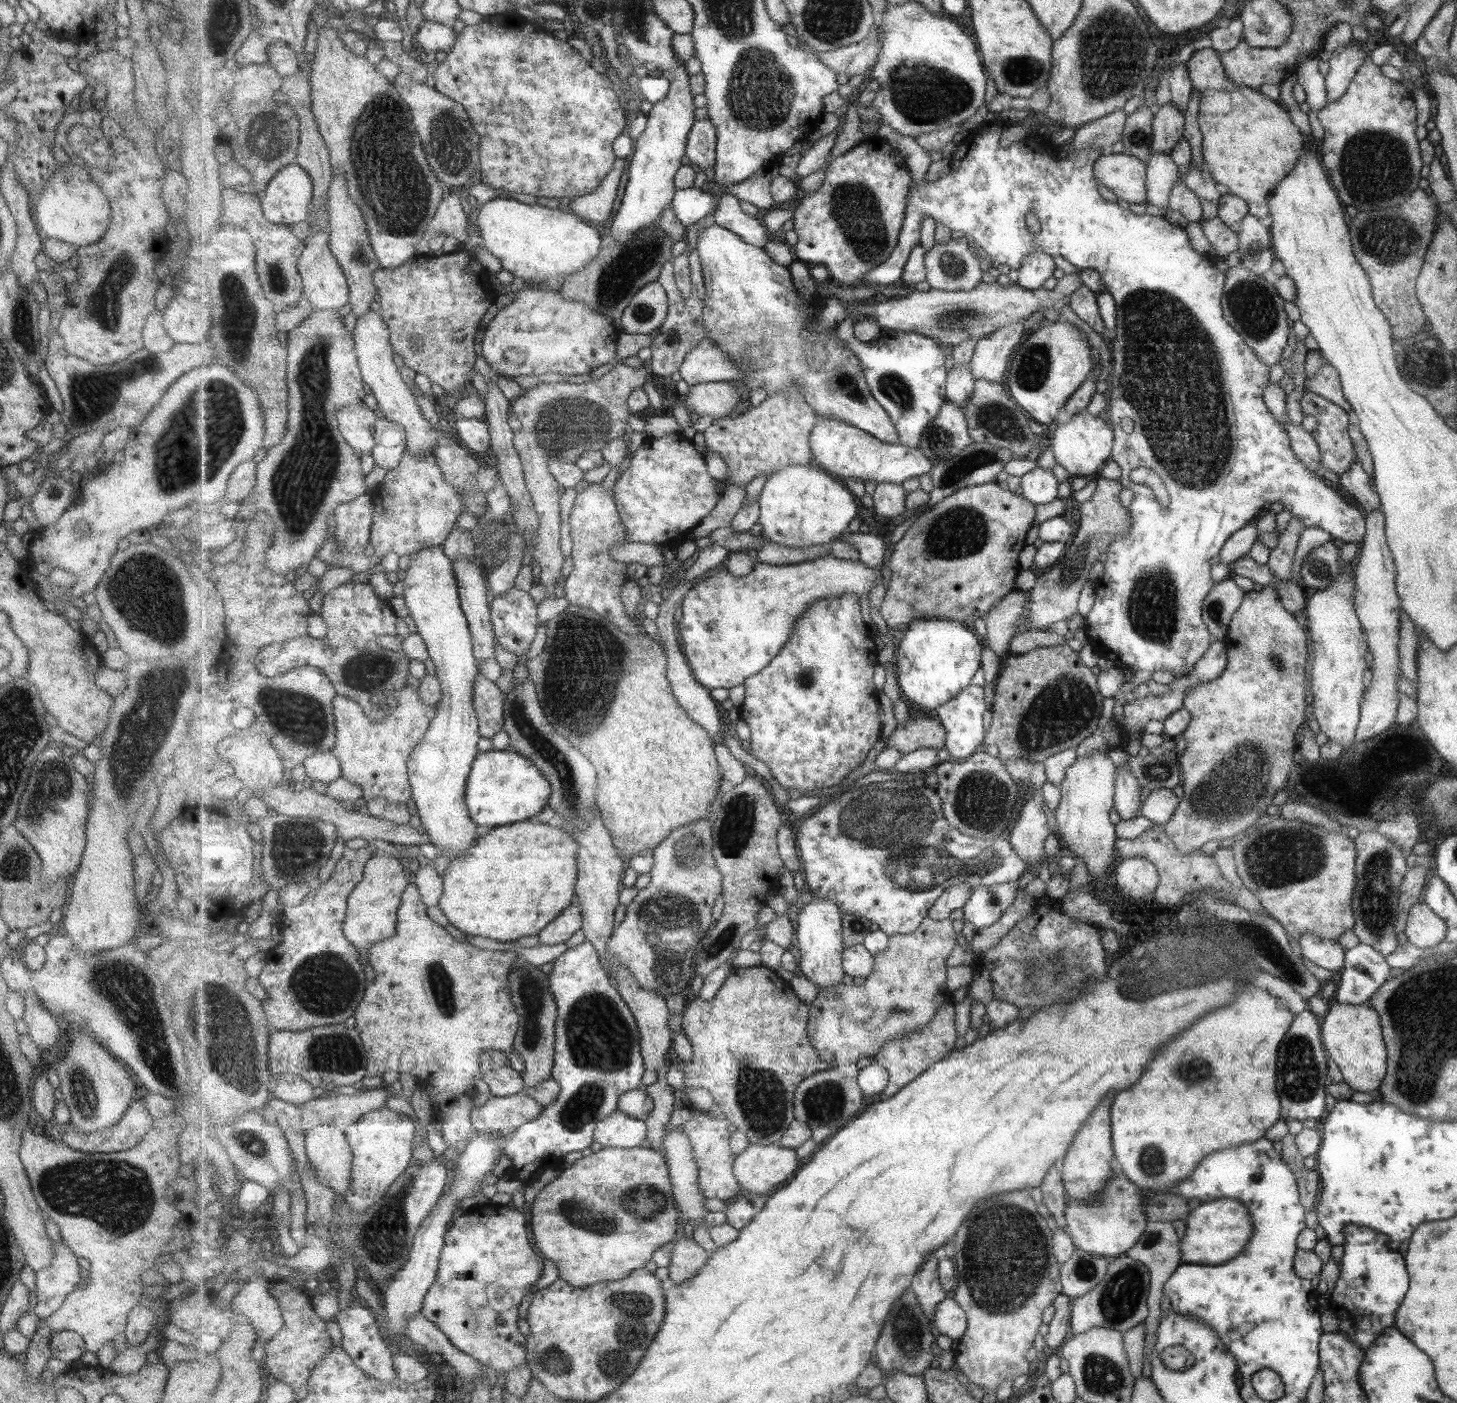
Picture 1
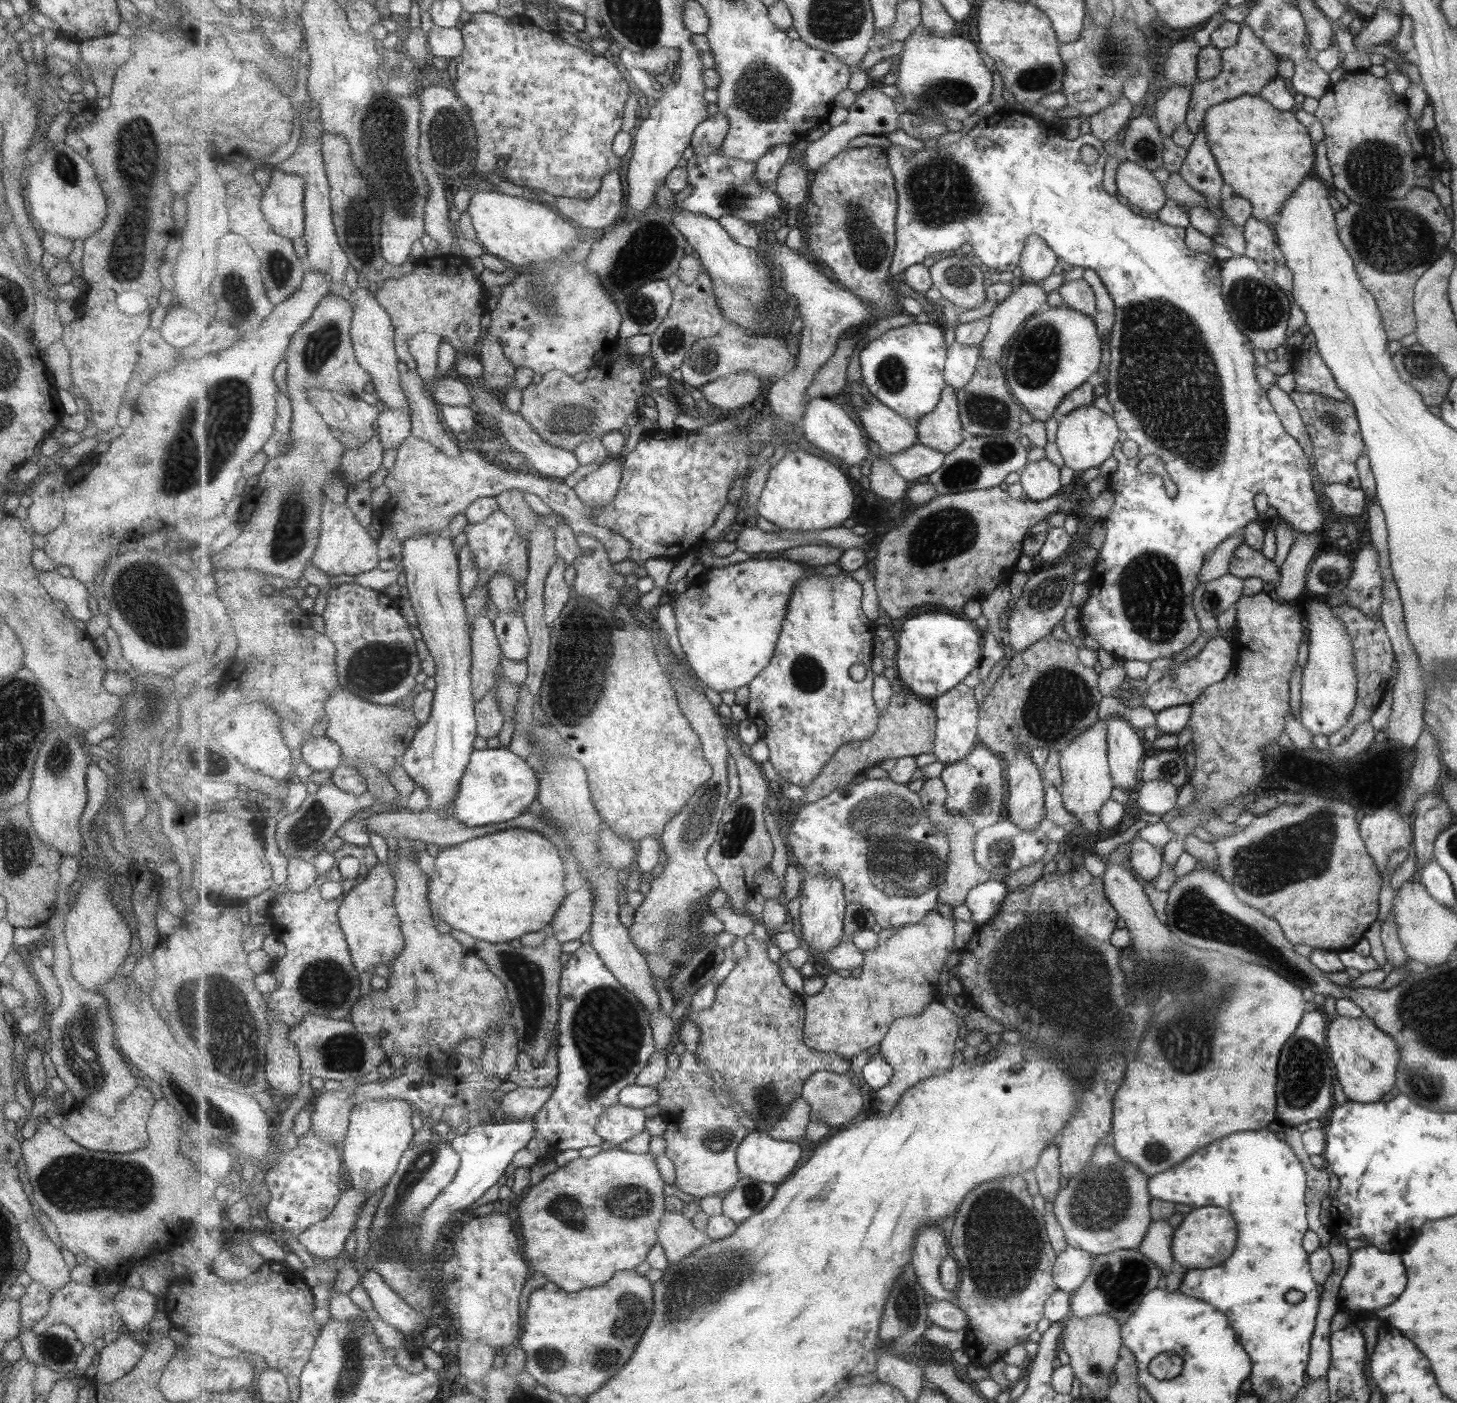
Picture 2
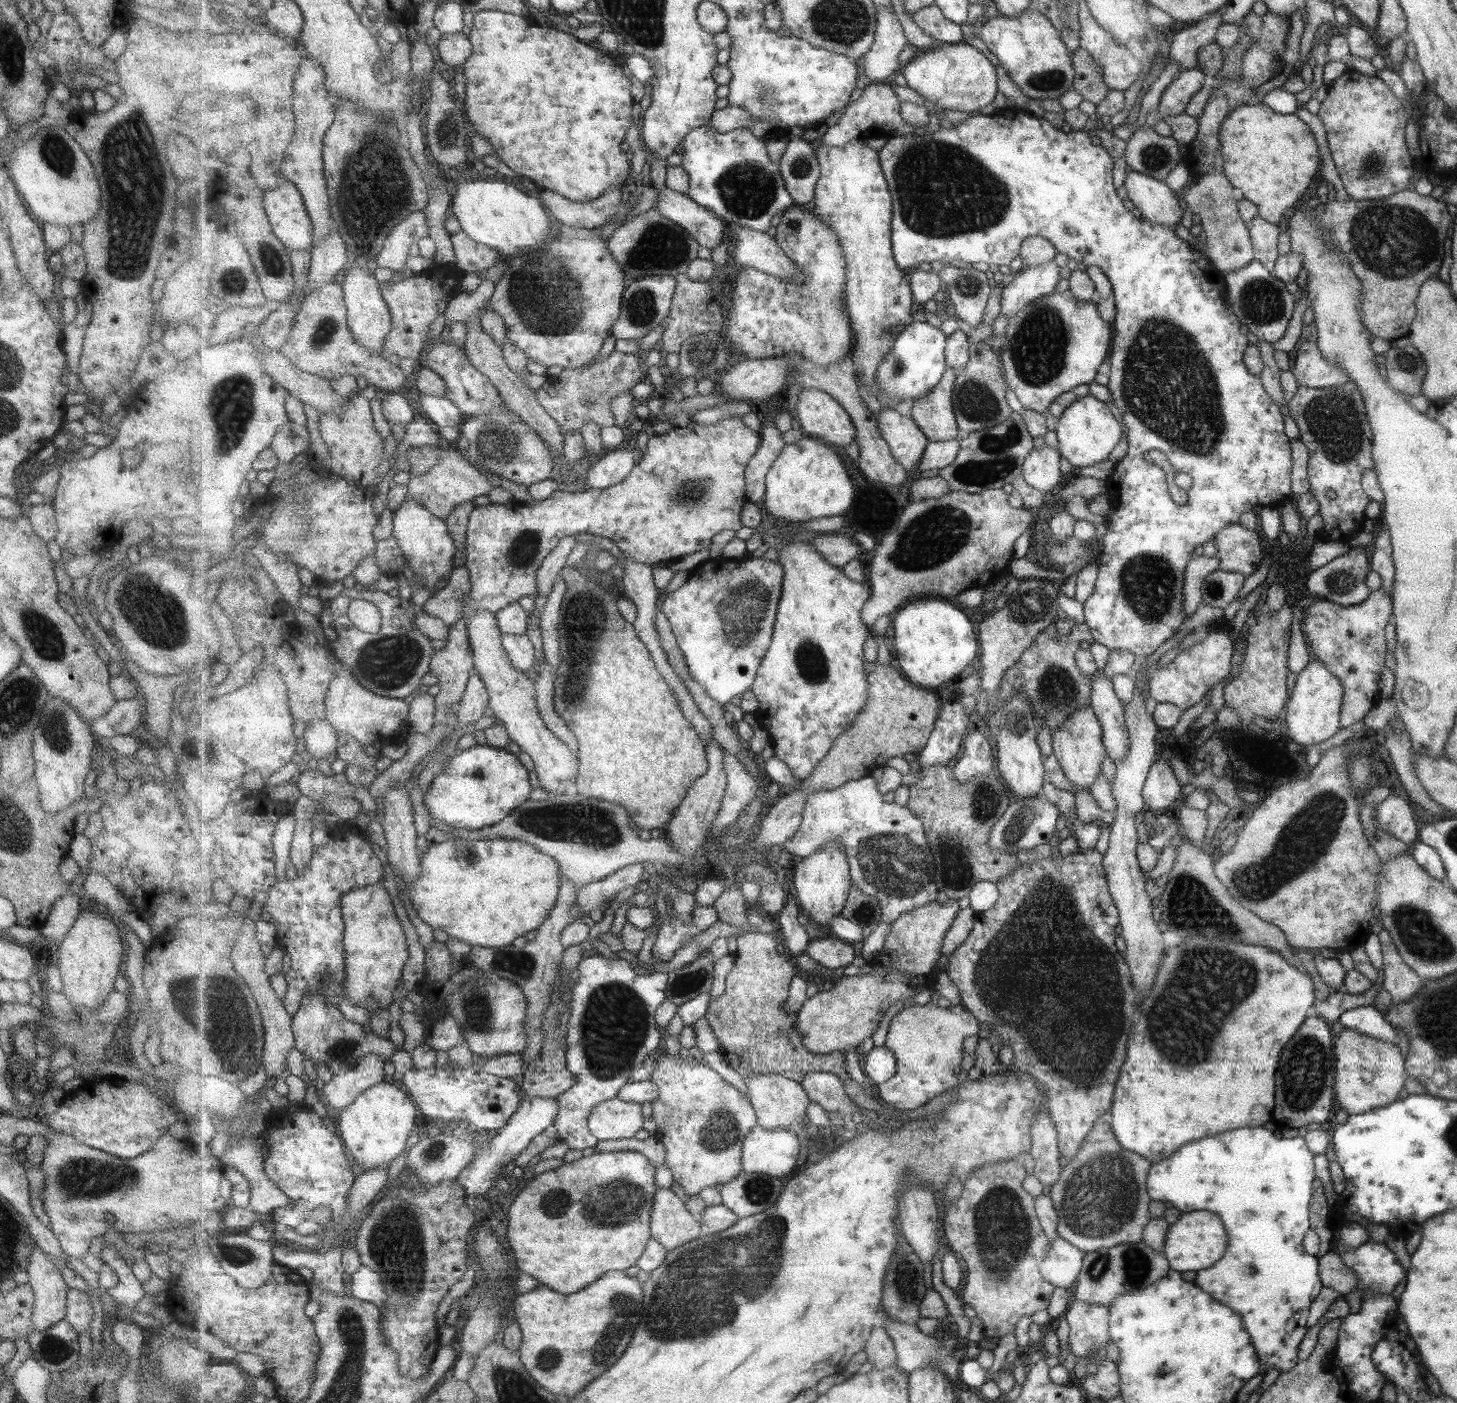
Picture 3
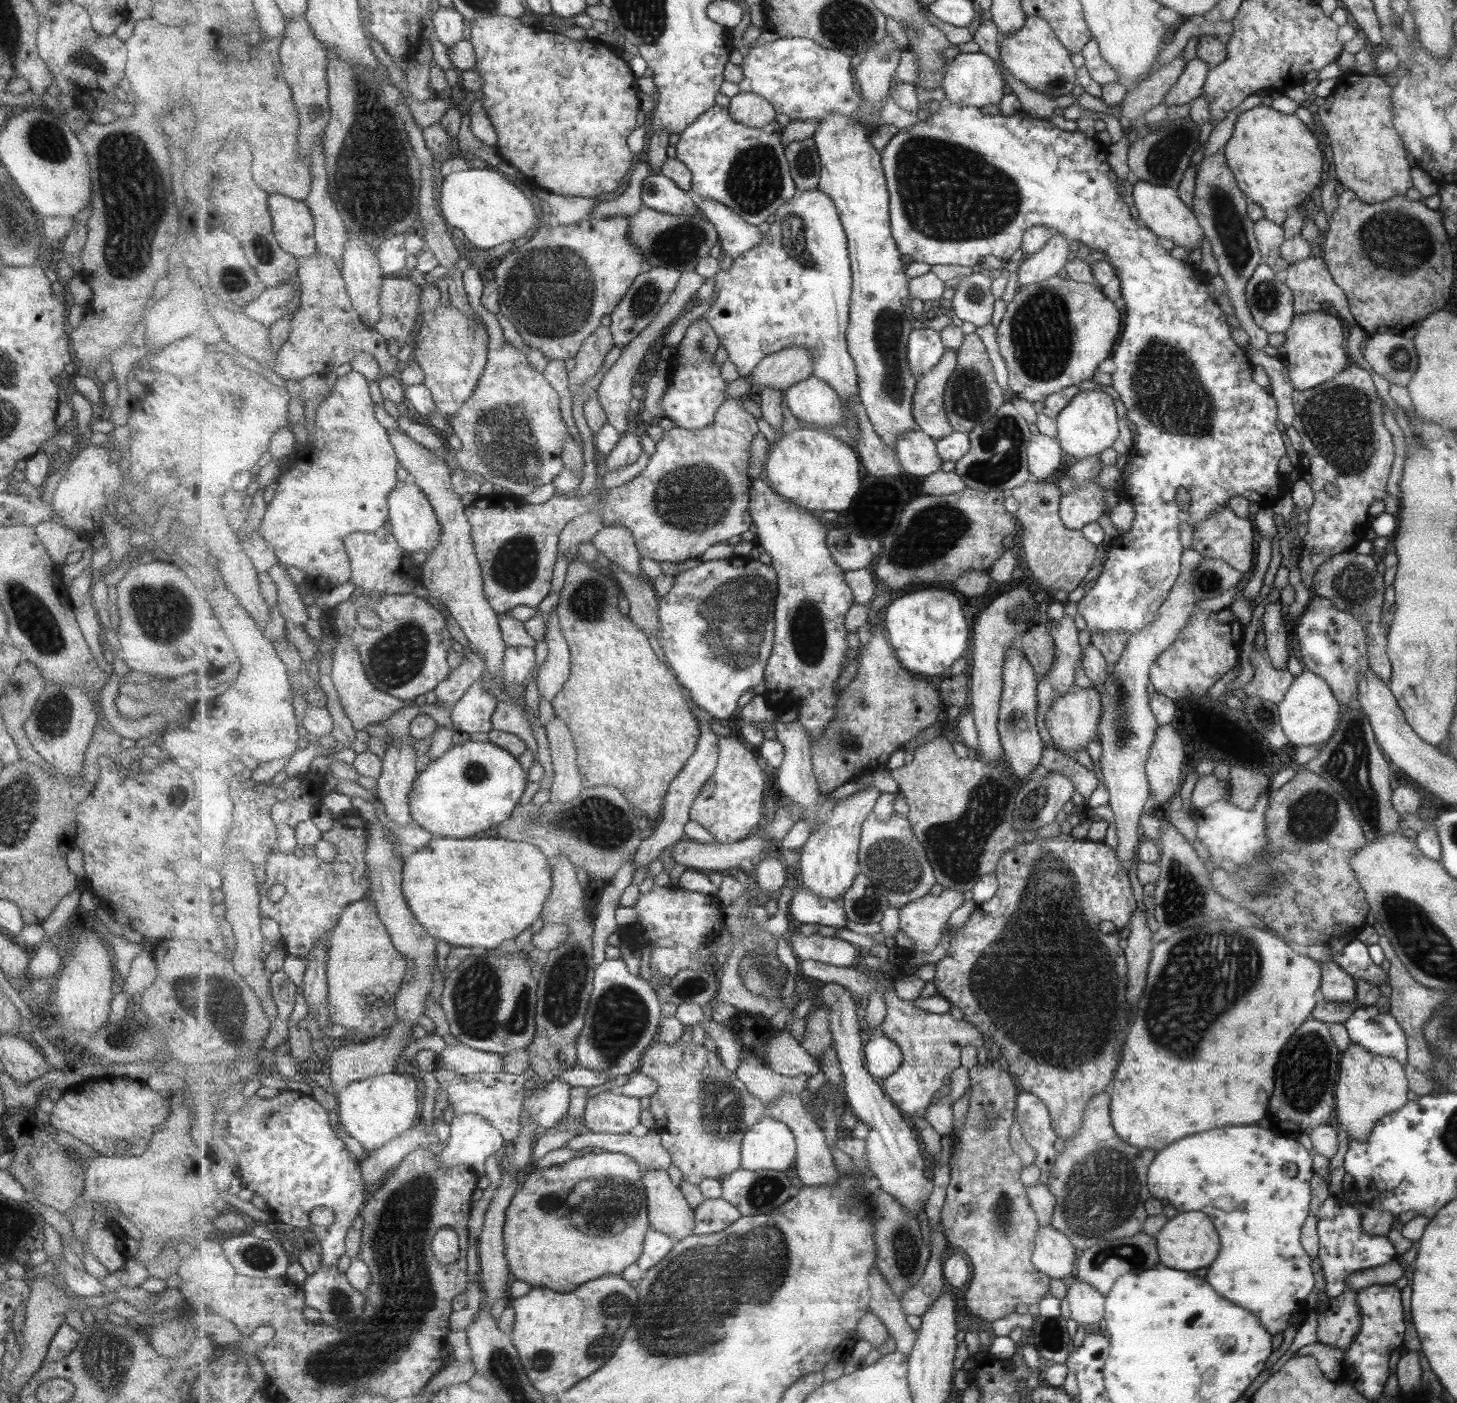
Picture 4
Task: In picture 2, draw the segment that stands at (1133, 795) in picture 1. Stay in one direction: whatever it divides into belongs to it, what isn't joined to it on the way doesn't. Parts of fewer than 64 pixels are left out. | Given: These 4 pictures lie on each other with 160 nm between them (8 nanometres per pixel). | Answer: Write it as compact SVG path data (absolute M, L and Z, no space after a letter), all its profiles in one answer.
M1110 714L1105 724L1108 742L1107 761L1113 786L1122 788L1127 793L1137 790L1143 756L1141 735L1129 727L1119 715Z

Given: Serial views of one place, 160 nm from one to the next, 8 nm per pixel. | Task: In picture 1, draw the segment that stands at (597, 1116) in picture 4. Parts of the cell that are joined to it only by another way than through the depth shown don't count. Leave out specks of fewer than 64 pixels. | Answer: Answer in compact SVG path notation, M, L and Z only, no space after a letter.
M621 1110L601 1121L594 1134L594 1140L604 1148L633 1149L640 1147L645 1138L648 1138L646 1121L631 1118Z

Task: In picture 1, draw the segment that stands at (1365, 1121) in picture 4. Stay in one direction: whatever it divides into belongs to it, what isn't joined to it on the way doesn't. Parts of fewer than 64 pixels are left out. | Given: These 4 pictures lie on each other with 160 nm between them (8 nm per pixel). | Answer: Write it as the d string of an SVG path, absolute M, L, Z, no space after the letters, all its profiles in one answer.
M1333 1002L1327 1008L1321 1025L1321 1038L1325 1050L1338 1066L1343 1077L1353 1092L1375 1090L1385 1074L1387 1064L1387 1047L1384 1045L1383 1031L1377 1010L1367 1003L1337 1003Z

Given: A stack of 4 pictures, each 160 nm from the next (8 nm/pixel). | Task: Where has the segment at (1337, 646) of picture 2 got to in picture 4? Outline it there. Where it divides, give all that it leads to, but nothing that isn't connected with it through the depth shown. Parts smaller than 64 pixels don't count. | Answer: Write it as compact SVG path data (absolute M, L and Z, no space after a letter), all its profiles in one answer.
M1303 670L1289 686L1284 700L1277 705L1279 726L1282 728L1289 744L1295 748L1298 746L1322 745L1329 740L1338 724L1341 707L1336 701L1333 690L1325 679L1313 674L1313 671Z

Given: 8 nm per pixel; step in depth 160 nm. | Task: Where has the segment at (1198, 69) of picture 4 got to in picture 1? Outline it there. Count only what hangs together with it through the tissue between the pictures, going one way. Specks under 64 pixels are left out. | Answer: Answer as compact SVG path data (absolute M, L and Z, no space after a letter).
M1170 103L1158 107L1152 117L1151 150L1152 155L1157 153L1168 154L1177 146L1184 135L1184 115Z

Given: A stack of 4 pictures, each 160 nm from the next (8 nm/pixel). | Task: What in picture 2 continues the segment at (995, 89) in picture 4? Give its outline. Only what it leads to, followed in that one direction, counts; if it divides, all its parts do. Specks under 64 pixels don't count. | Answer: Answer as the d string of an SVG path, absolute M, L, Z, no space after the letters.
M921 24L913 30L913 36L905 41L902 51L898 54L895 64L891 67L891 72L897 77L897 88L901 92L899 98L895 98L895 104L900 112L916 114L924 118L932 118L943 123L947 120L960 120L973 116L981 106L985 106L991 100L993 94L993 76L991 76L992 66L983 62L977 44L971 40L965 40L961 36L953 38L939 38L931 36L927 28Z

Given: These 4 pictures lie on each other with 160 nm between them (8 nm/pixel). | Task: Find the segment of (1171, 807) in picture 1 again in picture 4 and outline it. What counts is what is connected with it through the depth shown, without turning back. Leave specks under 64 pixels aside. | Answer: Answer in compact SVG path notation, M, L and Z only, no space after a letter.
M1173 723L1158 725L1144 769L1148 775L1149 794L1160 812L1178 793L1183 757L1181 738Z

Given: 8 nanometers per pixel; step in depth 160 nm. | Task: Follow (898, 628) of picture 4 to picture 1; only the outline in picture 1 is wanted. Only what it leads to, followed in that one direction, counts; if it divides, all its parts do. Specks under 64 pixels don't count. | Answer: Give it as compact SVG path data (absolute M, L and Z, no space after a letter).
M913 621L894 652L897 684L911 702L919 707L937 710L971 685L973 676L982 668L984 649L979 637L961 622Z

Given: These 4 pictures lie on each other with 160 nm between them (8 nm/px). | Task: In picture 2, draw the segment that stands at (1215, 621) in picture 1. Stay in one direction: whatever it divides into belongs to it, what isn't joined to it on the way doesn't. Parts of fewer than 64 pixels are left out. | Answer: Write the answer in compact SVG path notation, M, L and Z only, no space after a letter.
M1228 572L1209 581L1205 585L1200 600L1203 611L1216 618L1225 610L1229 610L1237 602L1237 598L1241 596L1241 586L1243 586L1241 578L1237 578L1236 575L1231 575Z

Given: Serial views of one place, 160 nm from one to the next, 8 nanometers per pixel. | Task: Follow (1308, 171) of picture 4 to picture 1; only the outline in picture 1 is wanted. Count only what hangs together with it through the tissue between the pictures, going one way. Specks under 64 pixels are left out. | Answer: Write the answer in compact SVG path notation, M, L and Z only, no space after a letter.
M1212 48L1194 50L1185 63L1187 77L1194 91L1200 95L1197 124L1202 135L1202 164L1217 184L1227 186L1228 193L1246 202L1248 213L1258 220L1267 216L1269 190L1295 166L1303 150L1303 138L1293 122L1289 122L1287 110L1281 104L1267 98L1258 90L1236 85L1225 76L1219 53Z

